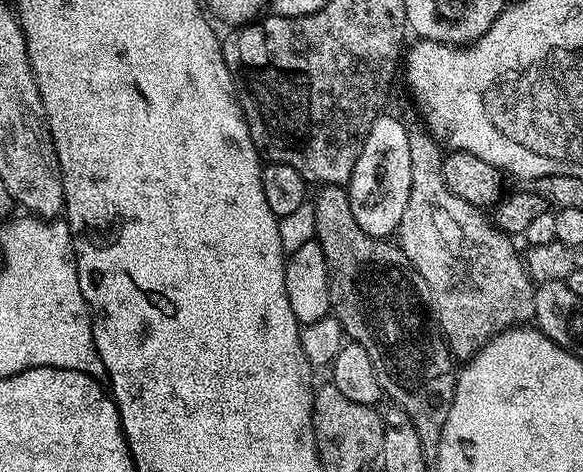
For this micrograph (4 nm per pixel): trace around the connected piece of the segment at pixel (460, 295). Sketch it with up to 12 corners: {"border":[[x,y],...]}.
{"border":[[409,130],[395,238],[454,359],[534,321],[516,241]]}

